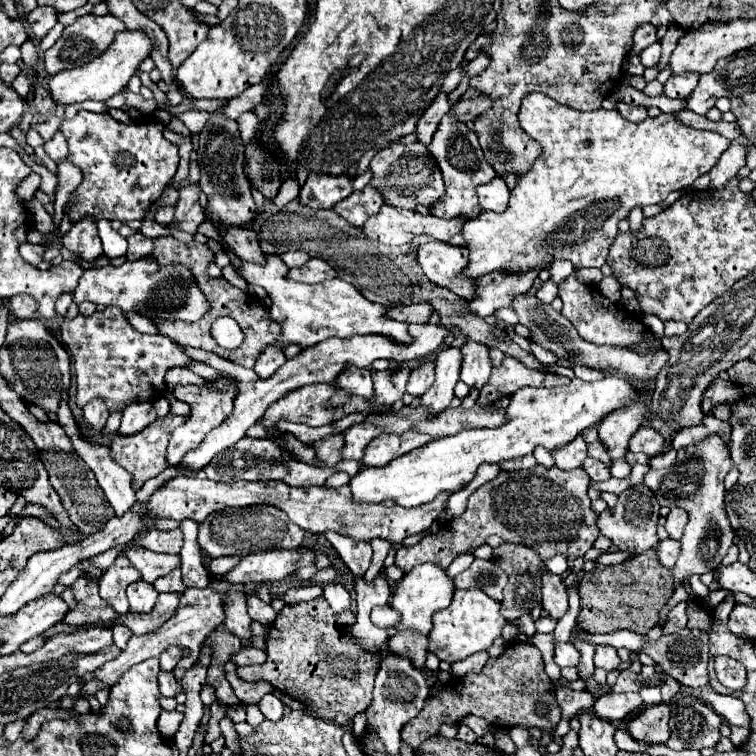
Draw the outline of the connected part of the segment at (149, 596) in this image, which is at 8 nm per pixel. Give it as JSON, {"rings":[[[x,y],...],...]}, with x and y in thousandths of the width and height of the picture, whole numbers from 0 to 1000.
{"rings":[[[192,767],[176,770],[168,778],[168,791],[171,791],[171,799],[173,799],[173,810],[181,810],[181,812],[200,810],[205,796],[208,796],[208,788],[210,788],[210,783],[205,780],[205,775],[192,770]]]}

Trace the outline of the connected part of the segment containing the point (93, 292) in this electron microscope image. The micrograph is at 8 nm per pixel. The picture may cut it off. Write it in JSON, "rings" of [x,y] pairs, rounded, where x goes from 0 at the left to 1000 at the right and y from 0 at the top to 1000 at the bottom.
{"rings":[[[192,344],[165,347],[163,352],[139,352],[139,354],[120,354],[112,357],[102,381],[97,384],[97,399],[107,402],[110,397],[118,397],[123,402],[136,405],[155,405],[163,413],[184,413],[194,421],[213,418],[226,423],[247,423],[258,426],[263,423],[274,410],[276,399],[266,389],[258,373],[253,373],[250,360],[242,354],[210,354],[210,352],[194,352]]]}

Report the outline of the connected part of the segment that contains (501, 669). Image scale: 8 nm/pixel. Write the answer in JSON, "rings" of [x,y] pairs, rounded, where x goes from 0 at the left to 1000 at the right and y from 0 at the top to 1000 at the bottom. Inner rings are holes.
{"rings":[[[673,849],[668,862],[657,870],[647,870],[642,884],[634,892],[618,892],[612,897],[599,897],[591,910],[583,913],[581,921],[567,921],[562,929],[562,937],[552,950],[536,958],[530,966],[530,976],[536,984],[541,984],[546,992],[557,987],[567,974],[575,974],[581,968],[581,960],[586,955],[604,958],[607,950],[618,944],[631,944],[642,950],[647,958],[655,960],[710,960],[716,966],[729,966],[742,952],[742,939],[724,913],[729,910],[729,899],[718,886],[718,870],[710,854],[692,852],[692,849]],[[718,931],[726,944],[710,944],[708,934]],[[594,944],[594,952],[589,950]]]}

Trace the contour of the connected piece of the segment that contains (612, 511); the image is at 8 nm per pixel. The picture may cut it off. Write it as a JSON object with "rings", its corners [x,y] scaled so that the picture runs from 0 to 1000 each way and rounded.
{"rings":[[[853,640],[835,643],[819,653],[819,661],[811,672],[803,672],[792,685],[790,685],[790,698],[795,701],[798,709],[803,709],[819,728],[837,728],[840,733],[864,725],[872,712],[869,712],[869,685],[872,685],[872,667],[858,651]]]}

